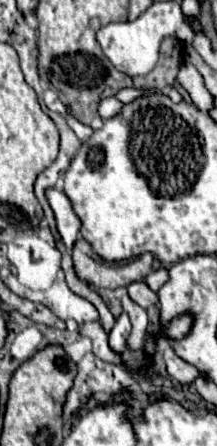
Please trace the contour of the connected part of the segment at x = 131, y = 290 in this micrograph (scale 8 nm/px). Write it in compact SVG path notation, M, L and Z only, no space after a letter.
M136 281L128 285L128 295L132 301L136 301L138 305L142 305L144 309L148 309L150 305L158 303L158 295L144 283L144 281Z

